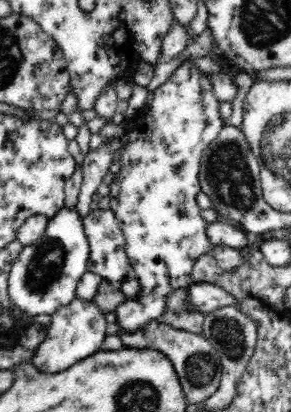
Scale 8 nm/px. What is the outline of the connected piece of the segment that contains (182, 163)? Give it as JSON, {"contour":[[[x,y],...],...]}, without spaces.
{"contour":[[[188,60],[174,73],[171,79],[158,87],[148,106],[128,120],[126,135],[129,137],[123,156],[121,172],[110,185],[110,208],[125,236],[125,251],[129,256],[133,277],[143,286],[143,293],[137,299],[128,298],[114,309],[116,317],[114,330],[122,338],[125,334],[143,329],[147,323],[161,319],[165,309],[165,295],[178,287],[189,287],[194,277],[194,265],[201,256],[209,253],[212,245],[205,235],[207,222],[201,218],[197,206],[197,195],[201,193],[199,165],[201,151],[217,139],[223,120],[219,116],[218,103],[205,73],[189,66]]]}

